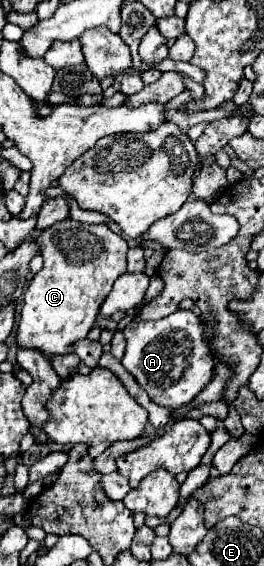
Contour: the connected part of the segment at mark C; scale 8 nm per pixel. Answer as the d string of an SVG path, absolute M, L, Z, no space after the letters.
M63 219L39 233L43 269L33 275L17 329L19 347L35 347L51 355L65 355L67 347L87 337L97 319L99 305L111 291L115 279L127 271L127 241L107 225L89 225Z

